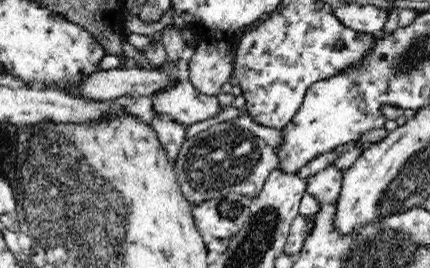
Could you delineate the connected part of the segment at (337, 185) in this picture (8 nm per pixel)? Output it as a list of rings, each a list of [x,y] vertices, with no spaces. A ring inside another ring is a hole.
[[[333,165],[317,172],[315,176],[307,178],[305,194],[313,195],[321,206],[335,202],[343,188],[344,172]]]

